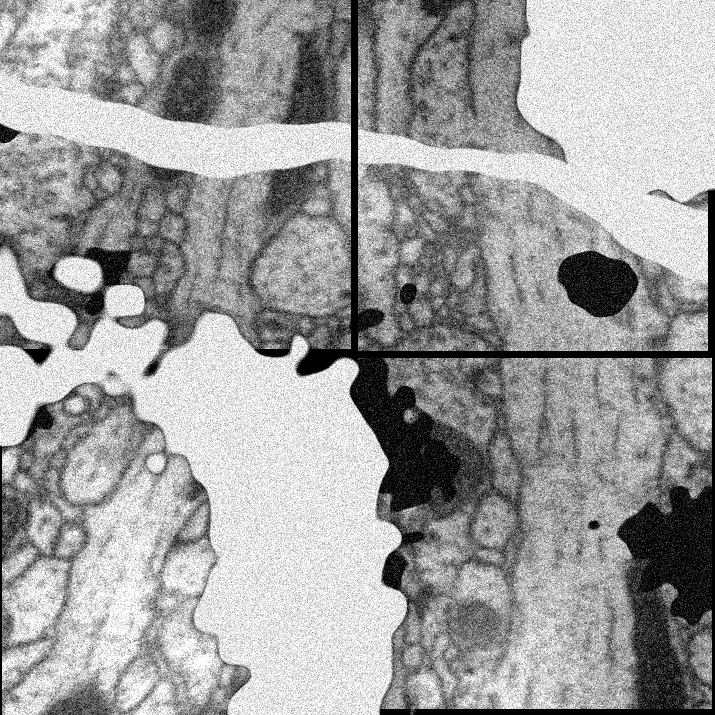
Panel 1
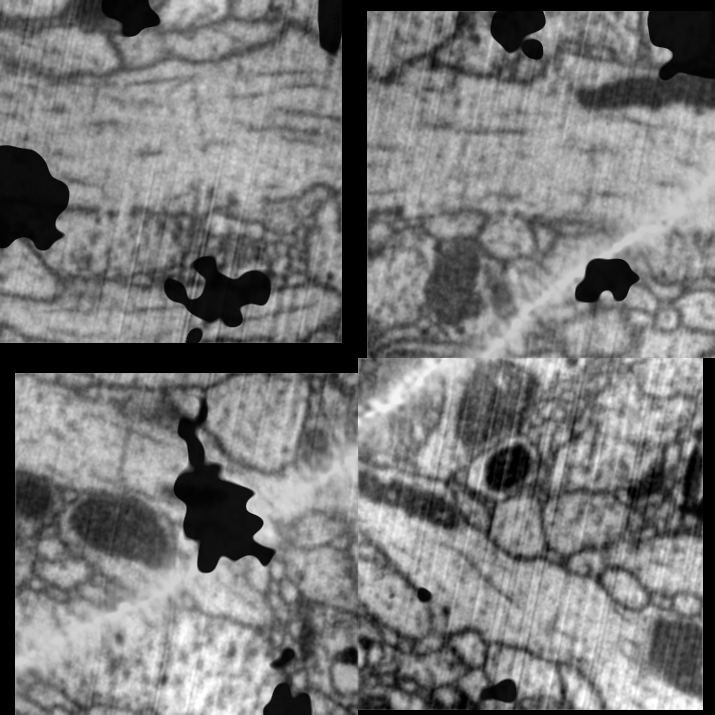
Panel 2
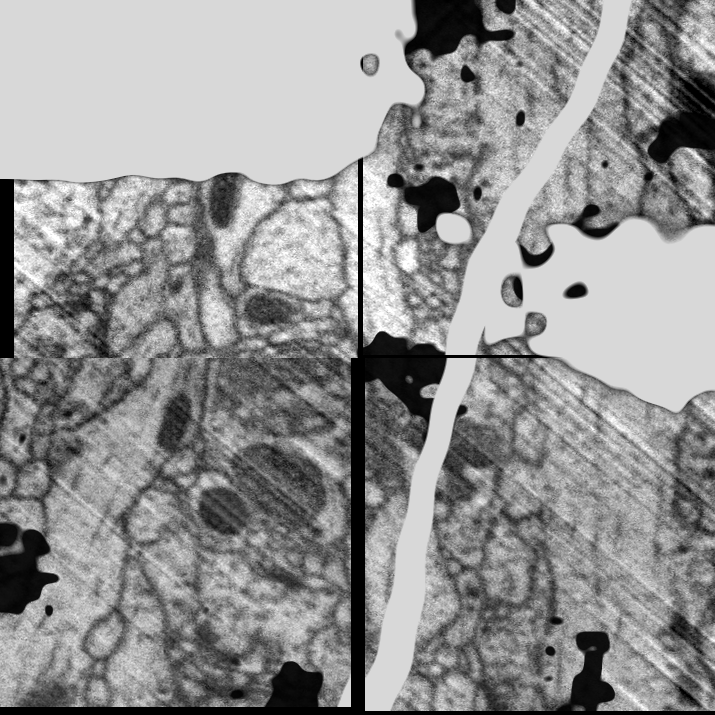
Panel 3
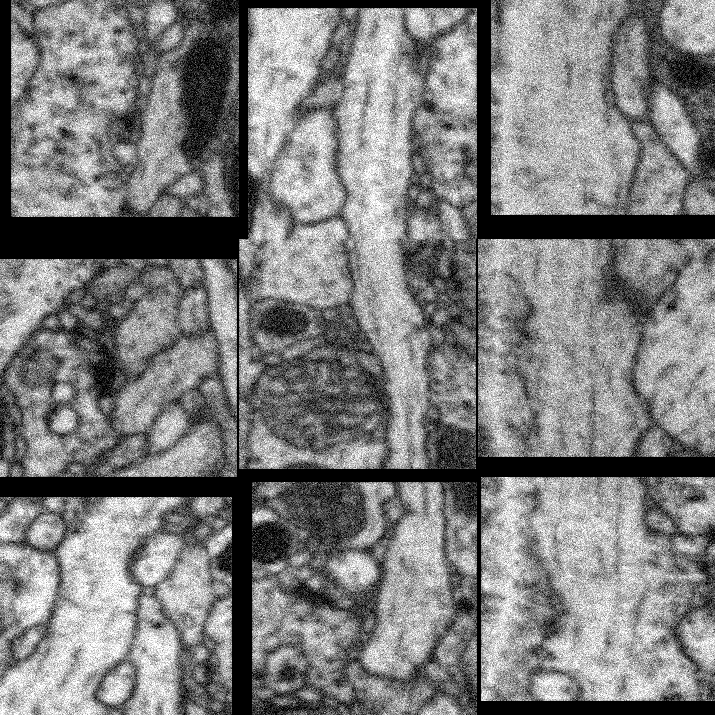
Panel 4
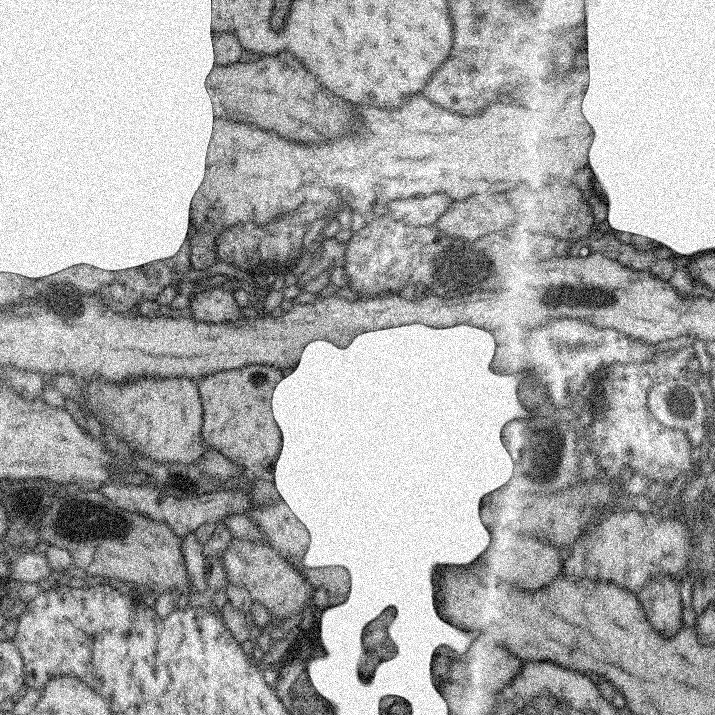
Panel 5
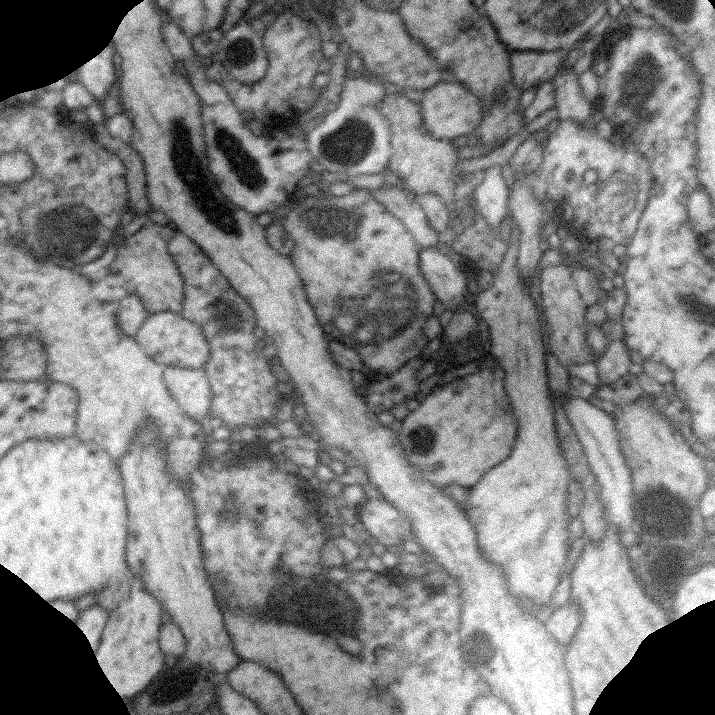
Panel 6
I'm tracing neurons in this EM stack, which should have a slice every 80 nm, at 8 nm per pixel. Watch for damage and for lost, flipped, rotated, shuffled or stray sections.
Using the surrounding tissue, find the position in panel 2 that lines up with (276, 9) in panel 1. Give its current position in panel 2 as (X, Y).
(38, 433)

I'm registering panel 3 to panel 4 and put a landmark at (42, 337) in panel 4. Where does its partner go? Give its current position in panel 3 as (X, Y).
(37, 314)

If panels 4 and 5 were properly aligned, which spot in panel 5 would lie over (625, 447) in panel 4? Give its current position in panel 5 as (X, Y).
(444, 112)

